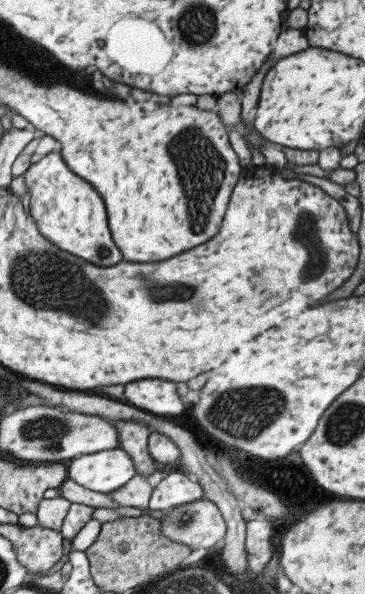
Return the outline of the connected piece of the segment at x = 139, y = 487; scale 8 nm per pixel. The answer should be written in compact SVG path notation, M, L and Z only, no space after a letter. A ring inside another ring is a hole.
M136 473L123 487L118 487L108 493L108 496L123 507L138 507L148 509L153 488L147 477Z

